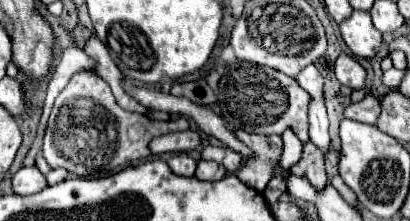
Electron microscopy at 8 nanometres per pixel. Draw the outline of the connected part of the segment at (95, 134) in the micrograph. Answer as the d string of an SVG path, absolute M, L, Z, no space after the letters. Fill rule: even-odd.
M79 70L71 76L69 84L55 98L45 128L43 156L51 168L65 168L77 176L85 178L111 176L129 166L129 162L149 158L151 156L149 142L159 134L173 132L173 128L189 130L187 118L181 116L177 120L151 120L145 114L125 112L115 102L109 84L105 84L101 76L93 76L93 70ZM135 124L139 124L145 130L141 140L129 140L127 130Z

